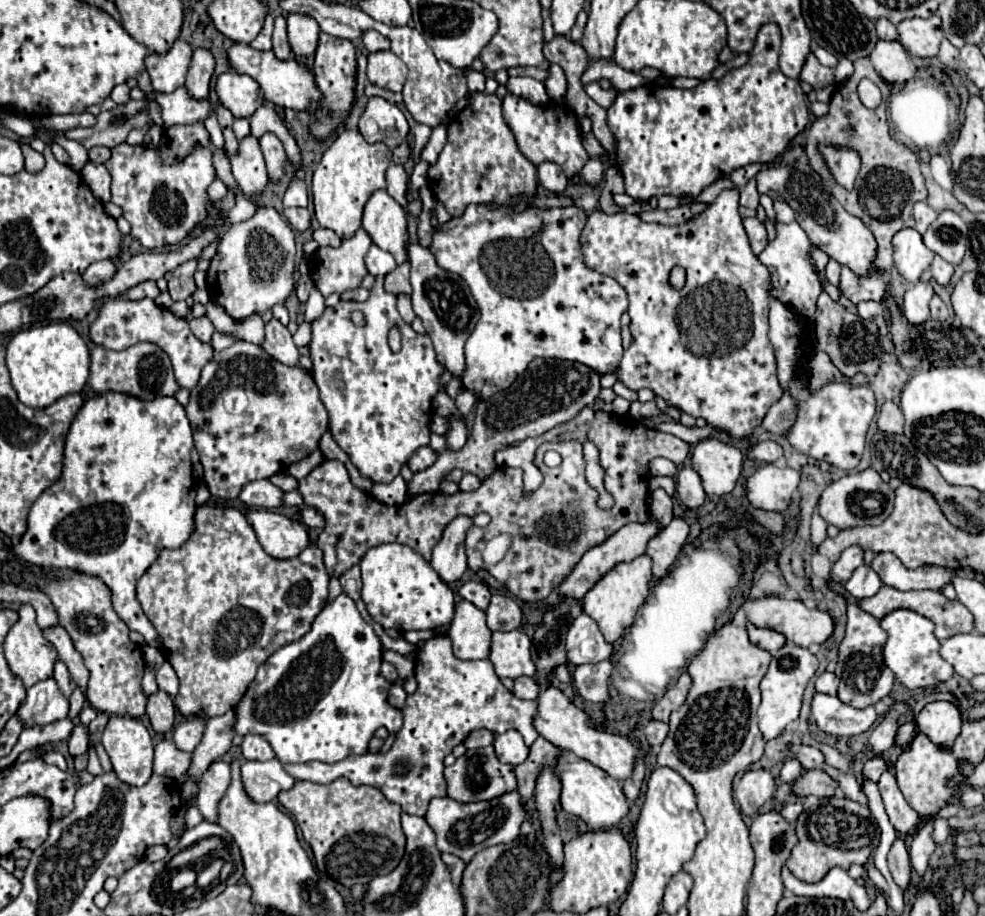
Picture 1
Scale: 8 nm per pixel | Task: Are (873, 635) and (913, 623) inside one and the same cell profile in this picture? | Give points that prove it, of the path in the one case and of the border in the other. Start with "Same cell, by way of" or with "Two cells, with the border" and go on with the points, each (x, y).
Two cells, with the border (880, 621), (880, 626), (882, 626), (887, 634), (887, 642), (883, 649), (884, 662), (894, 673), (895, 680)

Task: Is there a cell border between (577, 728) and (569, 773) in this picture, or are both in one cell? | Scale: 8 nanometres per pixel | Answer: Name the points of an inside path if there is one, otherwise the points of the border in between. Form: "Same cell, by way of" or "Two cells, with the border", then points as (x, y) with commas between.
Two cells, with the border (576, 758), (587, 760), (594, 764), (594, 766), (602, 768), (604, 772), (607, 772), (612, 778), (621, 783)

